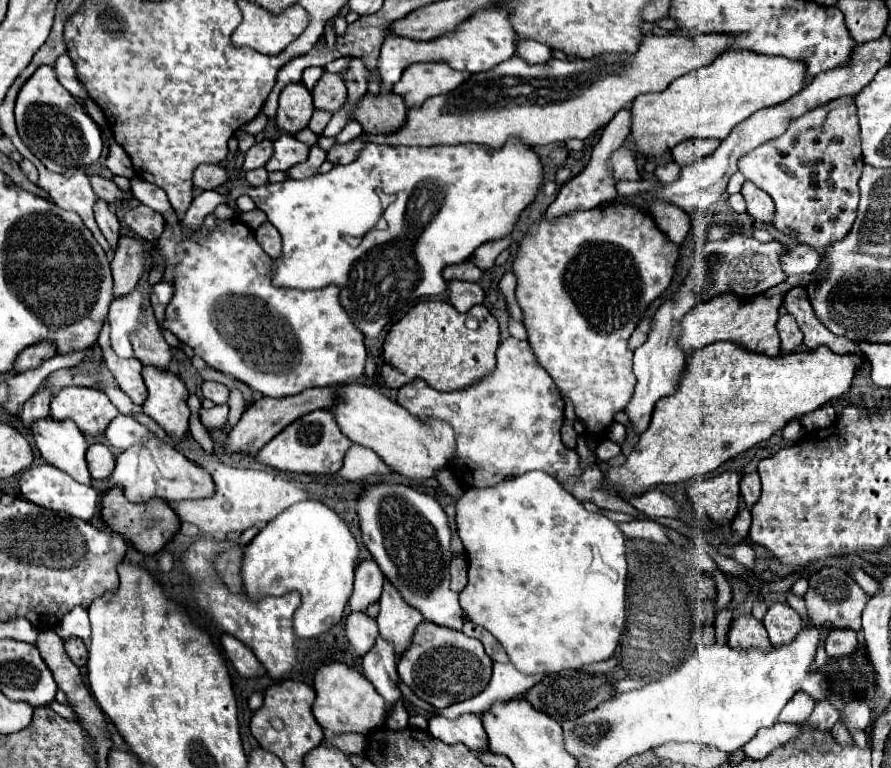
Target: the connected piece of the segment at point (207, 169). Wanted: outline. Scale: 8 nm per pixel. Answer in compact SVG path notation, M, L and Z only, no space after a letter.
M202 164L196 168L192 182L198 190L216 190L226 182L226 170L218 164Z

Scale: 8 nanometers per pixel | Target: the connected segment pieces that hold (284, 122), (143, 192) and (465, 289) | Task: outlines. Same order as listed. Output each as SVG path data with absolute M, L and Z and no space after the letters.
M290 84L280 94L276 126L286 134L294 136L308 126L312 112L314 112L312 94L302 84Z
M136 176L136 178L130 180L130 188L136 200L140 200L142 204L150 206L152 210L160 212L170 226L178 222L178 216L176 216L176 212L172 210L172 206L168 204L168 196L166 196L166 192L164 192L162 188L158 188L158 186L146 182L146 180L140 178L140 176Z
M460 280L448 282L448 296L450 296L452 306L456 306L458 312L468 312L472 306L482 304L484 300L484 292L478 284L460 282Z

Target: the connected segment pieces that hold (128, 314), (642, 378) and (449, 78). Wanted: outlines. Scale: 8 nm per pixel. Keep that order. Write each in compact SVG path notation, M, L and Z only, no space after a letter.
M136 286L130 294L112 302L112 308L108 312L111 347L122 358L134 356L130 346L130 336L138 328L138 316L144 304L146 304L146 294L140 286Z
M686 280L686 284L680 288L680 292L676 292L676 296L670 302L666 302L658 308L658 312L652 318L654 326L652 326L652 332L648 334L648 340L638 350L634 350L634 376L638 382L636 382L636 392L628 404L628 410L624 410L624 412L628 414L632 426L638 434L648 428L656 402L664 396L674 394L680 384L682 372L686 368L686 356L684 356L684 352L680 352L680 348L676 348L676 336L680 334L682 316L696 302L698 302L698 298L692 292L692 284L688 284L688 280Z
M446 62L412 64L404 70L400 82L394 86L394 94L400 94L408 108L420 108L420 104L430 96L448 94L464 84L470 76L470 72L458 72Z

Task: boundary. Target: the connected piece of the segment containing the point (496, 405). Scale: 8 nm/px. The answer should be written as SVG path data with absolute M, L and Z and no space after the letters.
M512 336L502 340L496 350L494 370L482 376L476 384L470 384L456 392L440 392L430 388L424 380L412 380L398 390L396 402L420 420L446 420L454 428L458 448L452 464L470 470L488 470L480 472L480 478L472 478L472 482L466 482L468 486L484 488L512 476L522 476L530 470L542 470L550 476L558 476L556 480L578 502L592 502L602 510L614 510L630 514L634 518L642 518L642 512L638 512L632 504L600 488L602 472L598 464L580 468L578 454L562 444L562 396L548 372L544 372L544 368L536 364L526 340L516 340Z

